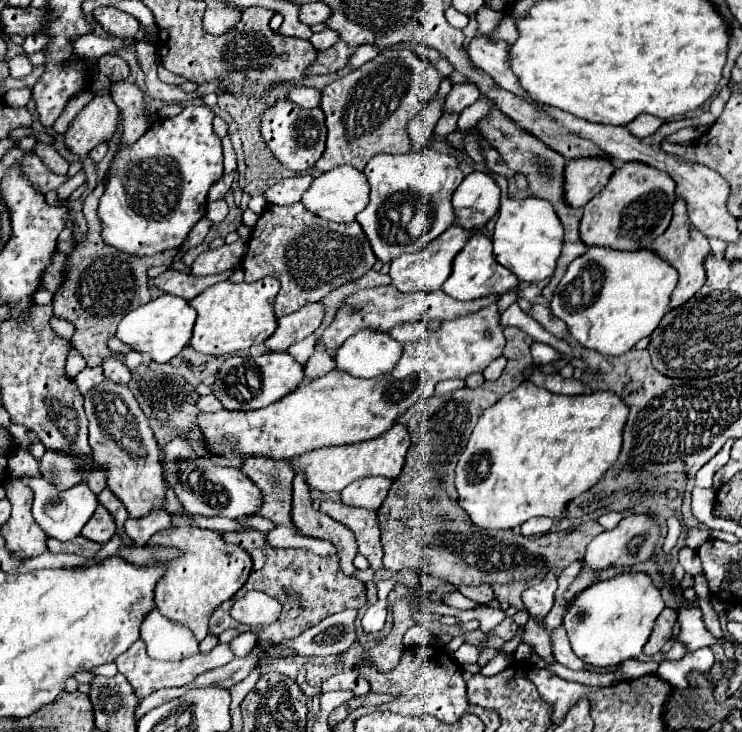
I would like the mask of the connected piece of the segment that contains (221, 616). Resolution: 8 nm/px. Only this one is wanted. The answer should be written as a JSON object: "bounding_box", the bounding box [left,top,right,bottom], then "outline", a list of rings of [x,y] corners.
{"bounding_box":[208,599,250,635],"outline":[[[235,599],[228,600],[222,603],[222,607],[218,607],[214,613],[212,613],[212,617],[210,617],[210,627],[208,627],[208,633],[210,635],[220,635],[222,631],[226,631],[226,629],[238,629],[240,633],[244,633],[244,631],[248,631],[250,627],[246,627],[246,625],[242,625],[242,623],[236,623],[232,617],[230,617],[230,609],[234,604]]]}

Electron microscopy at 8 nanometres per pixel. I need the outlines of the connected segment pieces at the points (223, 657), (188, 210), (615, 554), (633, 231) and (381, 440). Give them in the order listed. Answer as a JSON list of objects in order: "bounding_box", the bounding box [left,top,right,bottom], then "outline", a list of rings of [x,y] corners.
[{"bounding_box":[116,641,234,699],"outline":[[[138,641],[138,643],[132,643],[122,655],[116,657],[116,665],[118,665],[118,671],[132,685],[136,697],[142,699],[142,697],[146,697],[146,695],[150,695],[150,693],[154,693],[154,691],[158,691],[162,687],[184,687],[192,679],[196,679],[200,673],[204,673],[208,669],[228,665],[232,659],[234,659],[234,653],[232,653],[232,649],[228,645],[216,645],[208,653],[198,653],[188,657],[188,659],[182,659],[182,661],[154,661],[152,657],[146,655],[146,645],[142,641]]]},{"bounding_box":[98,105,224,255],"outline":[[[186,105],[180,115],[170,119],[158,119],[150,129],[130,147],[118,143],[108,169],[108,181],[104,195],[98,203],[98,219],[102,225],[102,239],[130,255],[156,255],[166,249],[178,249],[190,229],[206,213],[206,193],[212,183],[224,175],[222,167],[222,141],[212,129],[214,113],[206,105]]]},{"bounding_box":[564,515,660,607],"outline":[[[630,515],[630,517],[624,517],[620,521],[620,525],[612,531],[604,531],[600,533],[598,537],[592,539],[592,543],[586,547],[586,563],[582,565],[582,571],[578,573],[578,577],[570,583],[568,591],[564,593],[564,599],[566,599],[566,607],[584,591],[588,589],[592,583],[598,581],[598,573],[604,571],[604,569],[610,569],[610,567],[616,567],[616,569],[628,569],[636,563],[642,563],[642,561],[648,561],[652,551],[656,549],[656,543],[658,543],[658,533],[660,533],[660,525],[654,521],[654,517],[650,515]]]},{"bounding_box":[580,163,674,251],"outline":[[[622,163],[614,173],[610,183],[584,207],[584,215],[580,221],[580,239],[590,247],[610,247],[618,251],[640,251],[650,249],[652,241],[662,235],[672,219],[672,205],[674,205],[674,181],[670,175],[662,171],[654,171],[644,163]]]},{"bounding_box":[292,425,410,493],"outline":[[[394,425],[386,433],[370,441],[342,445],[342,447],[324,447],[318,451],[310,451],[298,459],[294,457],[292,471],[302,473],[310,489],[318,489],[322,493],[340,493],[346,485],[350,485],[356,479],[374,477],[374,475],[394,479],[404,467],[404,457],[406,457],[408,447],[410,447],[410,435],[406,427]]]}]

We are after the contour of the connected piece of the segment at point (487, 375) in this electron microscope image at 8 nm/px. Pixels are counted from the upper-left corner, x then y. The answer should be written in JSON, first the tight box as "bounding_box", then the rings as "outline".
{"bounding_box":[484,357,506,381],"outline":[[[504,357],[494,359],[494,361],[484,369],[484,379],[486,379],[486,381],[494,381],[494,379],[498,379],[498,377],[502,375],[504,367],[506,367],[506,359],[504,359]]]}

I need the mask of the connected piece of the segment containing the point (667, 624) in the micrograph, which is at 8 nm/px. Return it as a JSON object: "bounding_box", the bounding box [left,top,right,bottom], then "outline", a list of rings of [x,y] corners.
{"bounding_box":[644,609,676,655],"outline":[[[664,609],[660,615],[658,615],[658,619],[656,619],[656,623],[654,623],[654,629],[652,629],[652,633],[650,633],[650,639],[648,639],[648,643],[644,645],[644,655],[656,655],[660,649],[662,649],[662,645],[670,639],[670,635],[672,635],[672,627],[674,627],[674,623],[676,623],[676,615],[674,615],[674,609]]]}

